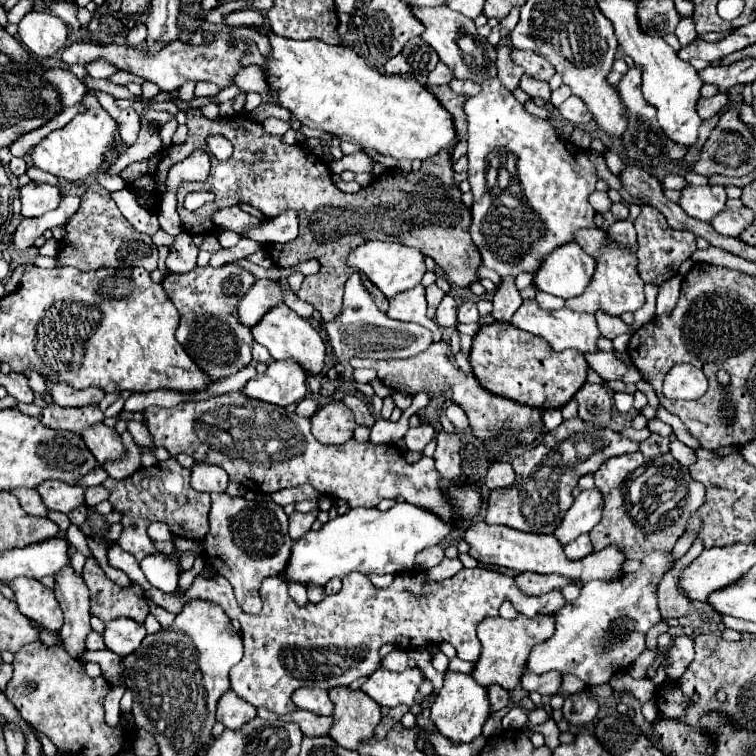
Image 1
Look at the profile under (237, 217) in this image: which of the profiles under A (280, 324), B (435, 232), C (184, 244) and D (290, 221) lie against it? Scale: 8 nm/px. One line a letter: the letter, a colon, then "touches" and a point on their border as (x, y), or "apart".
A: apart
B: touches (213, 219)
C: apart
D: touches (254, 228)

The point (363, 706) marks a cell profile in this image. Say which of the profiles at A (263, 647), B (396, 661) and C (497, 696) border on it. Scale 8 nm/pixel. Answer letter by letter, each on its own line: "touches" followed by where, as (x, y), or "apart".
A: touches (338, 685)
B: apart
C: apart

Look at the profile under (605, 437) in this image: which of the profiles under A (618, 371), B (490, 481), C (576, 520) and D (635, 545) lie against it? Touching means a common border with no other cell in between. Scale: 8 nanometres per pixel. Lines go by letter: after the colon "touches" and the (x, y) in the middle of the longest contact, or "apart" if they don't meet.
A: apart
B: touches (510, 484)
C: touches (563, 516)
D: touches (614, 456)

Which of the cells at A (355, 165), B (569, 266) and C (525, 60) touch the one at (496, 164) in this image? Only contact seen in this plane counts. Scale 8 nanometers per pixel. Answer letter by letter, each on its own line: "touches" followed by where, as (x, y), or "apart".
A: apart
B: touches (551, 253)
C: apart

